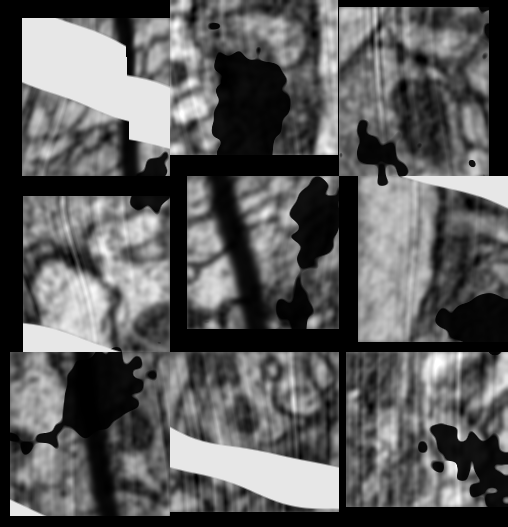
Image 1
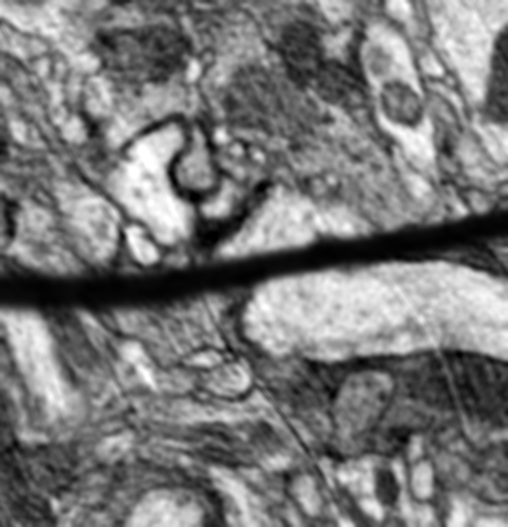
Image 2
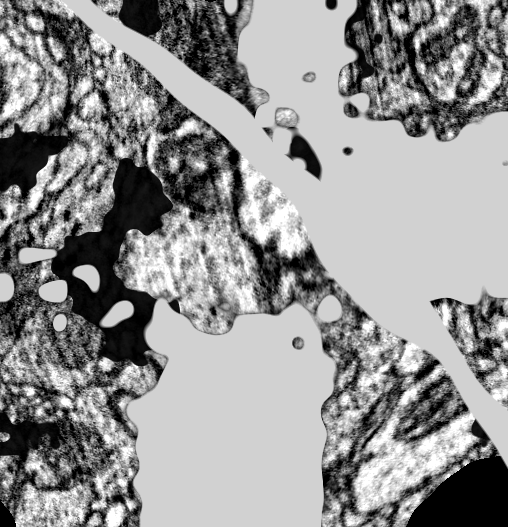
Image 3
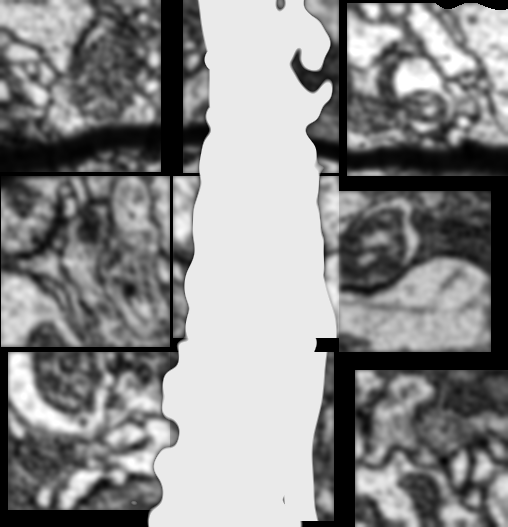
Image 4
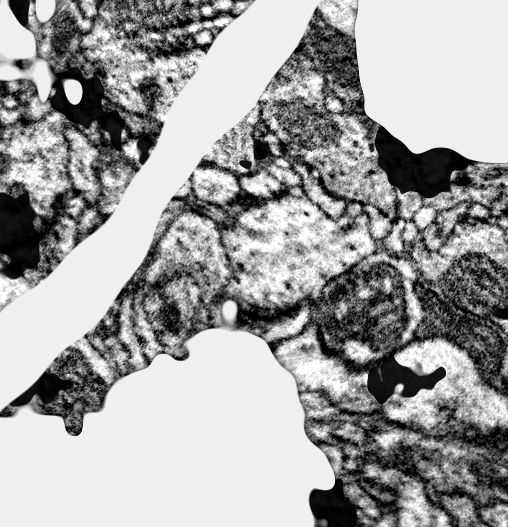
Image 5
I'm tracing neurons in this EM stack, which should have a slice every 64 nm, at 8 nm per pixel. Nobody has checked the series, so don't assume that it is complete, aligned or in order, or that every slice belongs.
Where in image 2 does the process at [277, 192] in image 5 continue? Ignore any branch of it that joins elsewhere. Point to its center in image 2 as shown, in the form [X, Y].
[225, 199]

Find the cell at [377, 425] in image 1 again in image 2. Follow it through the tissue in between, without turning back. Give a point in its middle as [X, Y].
[114, 449]

